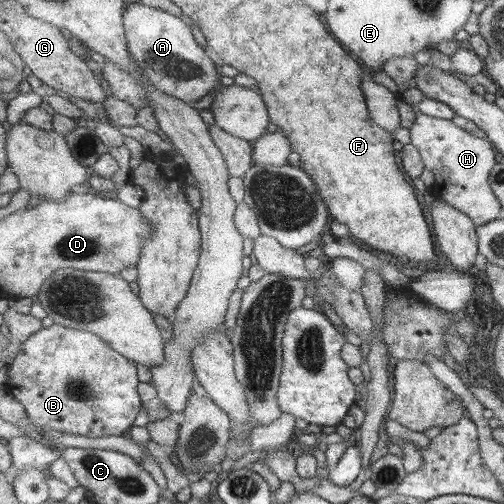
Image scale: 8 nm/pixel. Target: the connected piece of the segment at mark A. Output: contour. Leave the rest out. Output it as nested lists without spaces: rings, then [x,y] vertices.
[[[135,2],[126,9],[123,18],[132,58],[158,90],[187,103],[201,100],[215,92],[219,82],[226,82],[219,77],[215,56],[208,48],[199,46],[191,28],[179,16]]]

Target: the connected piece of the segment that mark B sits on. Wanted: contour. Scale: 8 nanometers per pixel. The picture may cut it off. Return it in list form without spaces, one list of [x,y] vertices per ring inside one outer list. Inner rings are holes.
[[[52,324],[29,338],[9,365],[7,390],[23,403],[29,419],[37,427],[91,438],[120,435],[135,424],[144,403],[138,387],[136,362],[113,350],[109,343],[93,332],[85,332],[63,325]]]

